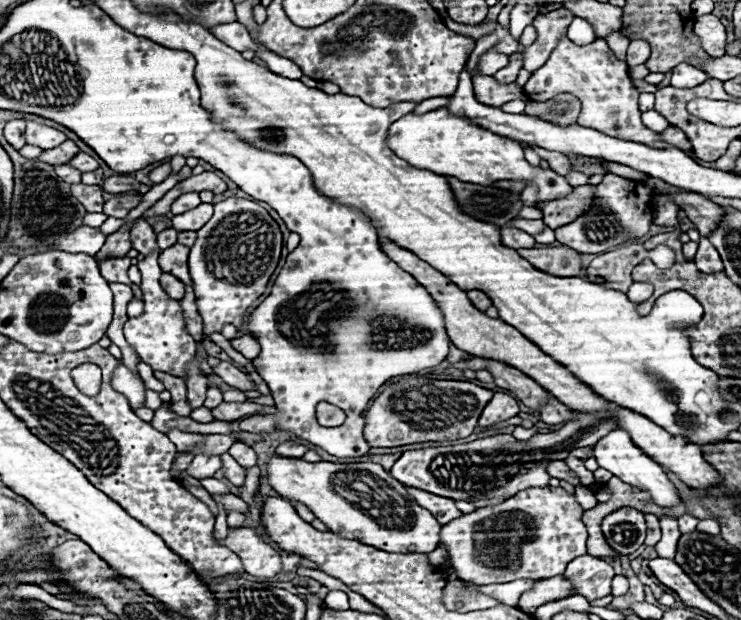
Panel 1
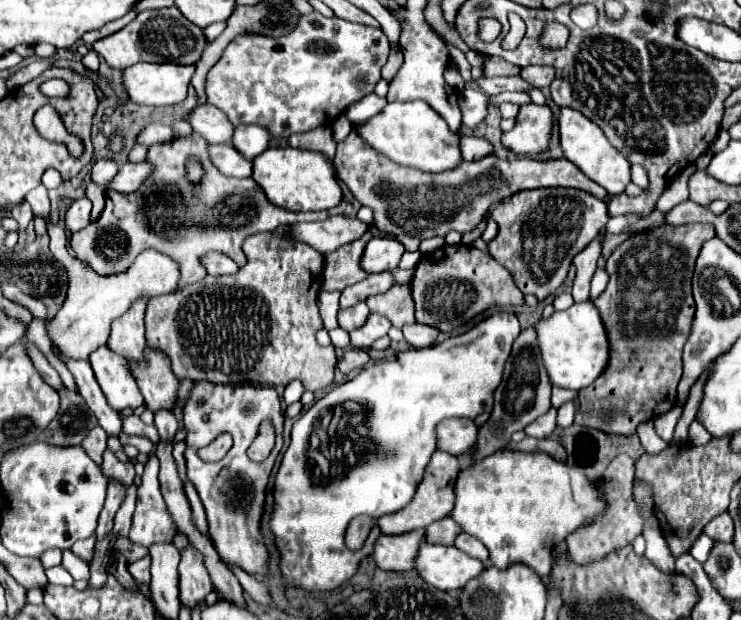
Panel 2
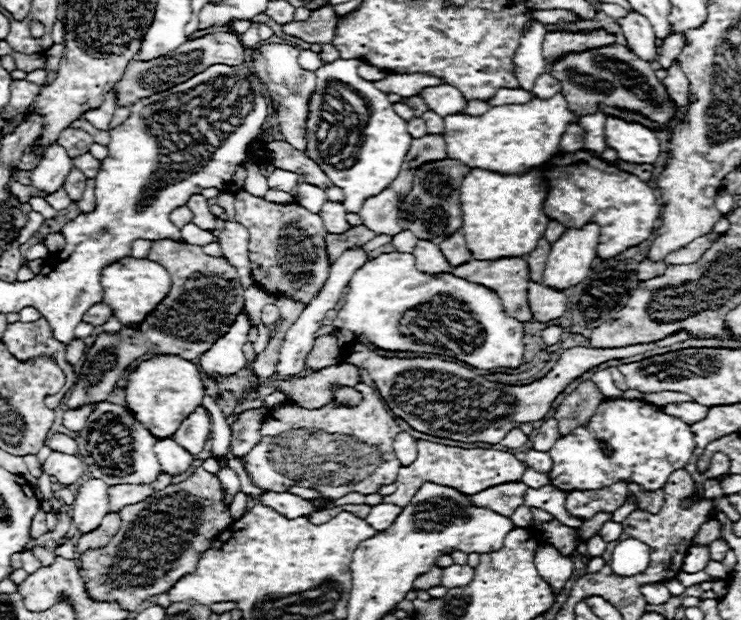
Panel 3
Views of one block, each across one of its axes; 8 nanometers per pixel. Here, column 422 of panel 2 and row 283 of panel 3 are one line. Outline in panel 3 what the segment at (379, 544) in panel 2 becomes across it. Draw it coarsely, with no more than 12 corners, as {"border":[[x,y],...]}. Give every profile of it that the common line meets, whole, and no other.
{"border":[[528,284],[532,318],[554,322],[566,312],[566,294]]}

